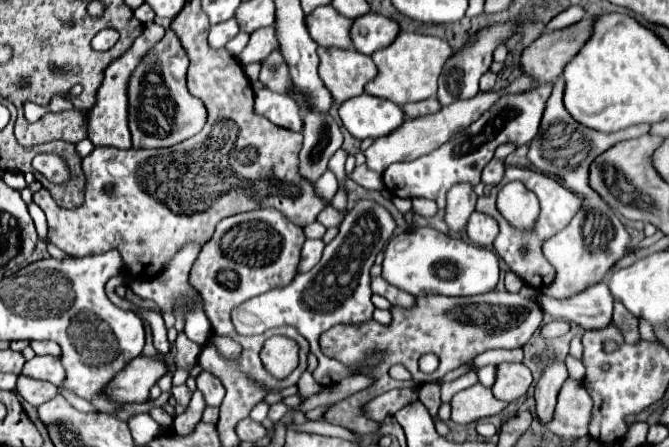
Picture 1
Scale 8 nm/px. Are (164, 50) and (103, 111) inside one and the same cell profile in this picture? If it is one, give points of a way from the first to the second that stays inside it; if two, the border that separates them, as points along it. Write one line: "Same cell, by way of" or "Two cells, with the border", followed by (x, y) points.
Two cells, with the border (132, 148), (132, 137), (128, 126), (128, 84), (135, 69), (149, 54), (149, 51), (165, 36), (166, 30)

